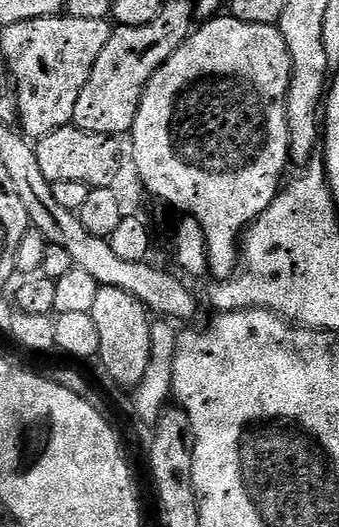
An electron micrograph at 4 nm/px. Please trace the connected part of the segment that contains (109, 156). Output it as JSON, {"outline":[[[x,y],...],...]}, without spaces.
{"outline":[[[68,125],[52,132],[48,136],[37,139],[34,151],[36,161],[40,164],[40,172],[49,182],[56,180],[73,180],[88,184],[90,187],[113,187],[118,173],[122,170],[122,146],[113,134],[97,134],[84,132],[76,125]]]}

